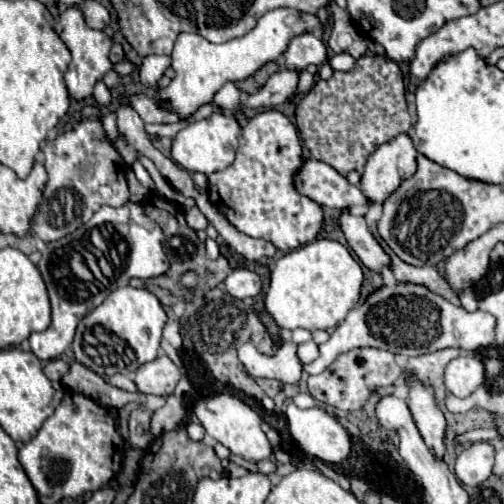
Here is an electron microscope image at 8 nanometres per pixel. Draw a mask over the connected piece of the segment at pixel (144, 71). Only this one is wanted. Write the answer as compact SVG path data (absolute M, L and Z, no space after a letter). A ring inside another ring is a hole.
M148 55L148 57L144 57L144 61L140 65L142 83L152 87L164 75L164 71L168 67L170 67L170 57L166 57L166 55Z

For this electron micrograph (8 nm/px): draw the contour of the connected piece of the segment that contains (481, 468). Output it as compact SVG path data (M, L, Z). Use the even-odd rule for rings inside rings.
M472 443L456 457L454 473L462 485L480 485L492 475L494 447L488 443Z

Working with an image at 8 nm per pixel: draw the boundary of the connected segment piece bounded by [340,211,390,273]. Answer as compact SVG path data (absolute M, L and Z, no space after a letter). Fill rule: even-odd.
M344 211L340 217L340 227L348 239L348 245L354 249L354 253L360 257L360 261L372 269L382 271L382 267L390 265L388 255L382 251L378 241L368 231L366 219L360 215L350 215L350 211Z

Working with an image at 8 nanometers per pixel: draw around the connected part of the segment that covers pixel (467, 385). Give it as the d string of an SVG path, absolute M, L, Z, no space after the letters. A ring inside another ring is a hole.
M460 355L446 365L444 383L450 393L456 397L468 397L486 381L484 365L478 357Z

